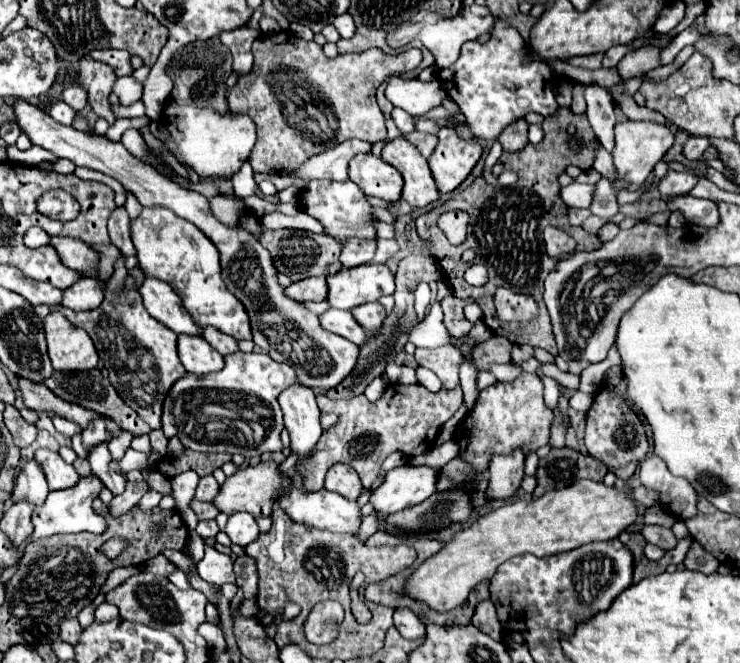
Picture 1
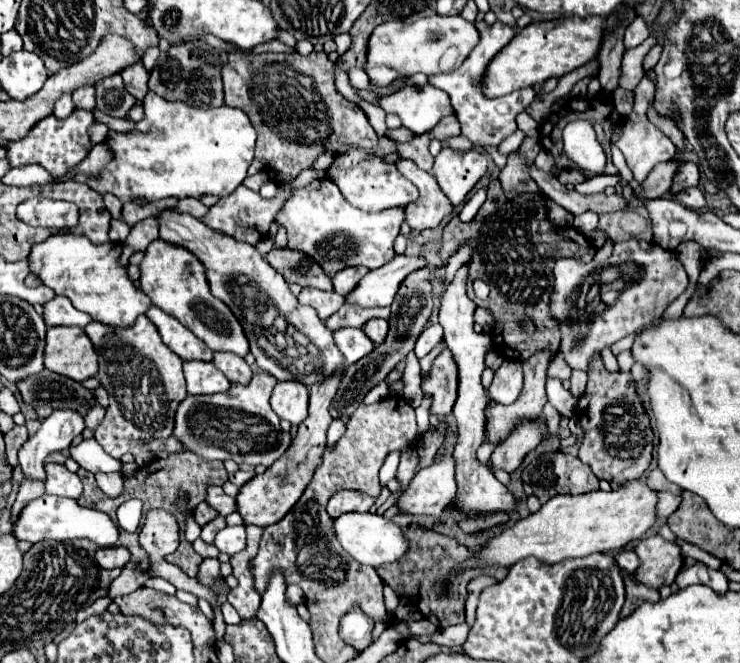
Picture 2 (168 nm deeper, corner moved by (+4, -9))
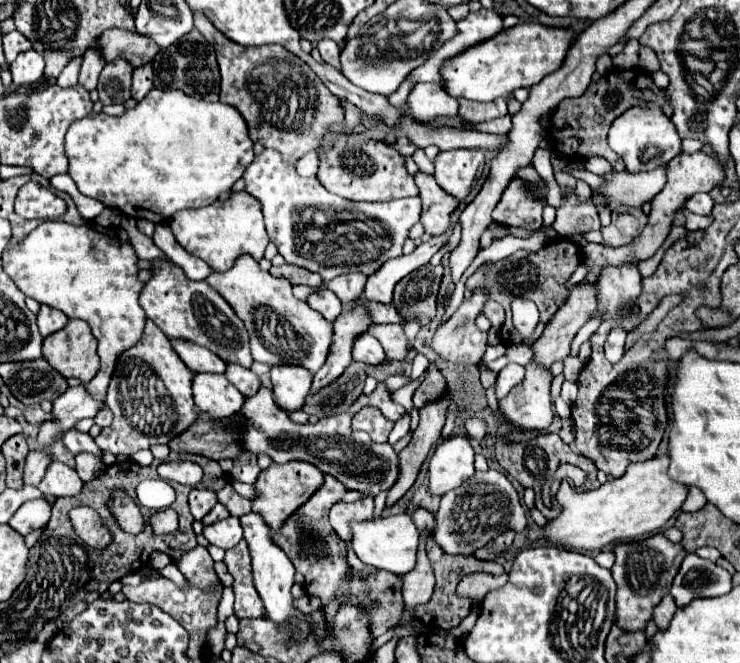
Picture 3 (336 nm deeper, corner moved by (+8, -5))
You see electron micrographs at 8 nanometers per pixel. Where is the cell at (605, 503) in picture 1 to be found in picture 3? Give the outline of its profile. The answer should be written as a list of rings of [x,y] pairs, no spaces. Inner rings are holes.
[[[662,455],[662,457],[654,457],[650,461],[644,461],[644,463],[632,463],[620,479],[612,479],[594,491],[574,491],[568,483],[562,483],[560,491],[558,491],[560,515],[554,519],[548,519],[548,523],[544,527],[540,527],[544,539],[558,547],[592,551],[592,549],[602,549],[610,543],[640,541],[650,533],[659,531],[660,527],[676,511],[680,511],[680,505],[684,503],[686,493],[688,493],[688,489],[684,485],[672,481],[666,475],[666,469],[668,469],[668,455]]]

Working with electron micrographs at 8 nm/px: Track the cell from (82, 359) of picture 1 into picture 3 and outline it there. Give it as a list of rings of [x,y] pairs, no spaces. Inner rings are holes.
[[[70,319],[68,325],[44,339],[42,357],[64,377],[90,381],[98,367],[98,341],[86,321]]]

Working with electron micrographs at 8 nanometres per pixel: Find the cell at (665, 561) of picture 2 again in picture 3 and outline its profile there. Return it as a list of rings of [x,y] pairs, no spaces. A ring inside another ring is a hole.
[[[656,533],[648,539],[620,543],[614,547],[616,563],[612,567],[612,577],[618,585],[616,593],[616,623],[626,631],[638,631],[646,627],[646,621],[652,617],[654,607],[664,595],[670,593],[674,575],[680,569],[680,563],[686,555],[680,543],[668,541],[664,535]]]

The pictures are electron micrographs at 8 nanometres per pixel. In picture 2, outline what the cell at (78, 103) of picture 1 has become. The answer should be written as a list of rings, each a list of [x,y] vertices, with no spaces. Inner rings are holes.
[[[82,85],[72,93],[74,105],[78,109],[94,109],[96,107],[96,89],[94,85]]]

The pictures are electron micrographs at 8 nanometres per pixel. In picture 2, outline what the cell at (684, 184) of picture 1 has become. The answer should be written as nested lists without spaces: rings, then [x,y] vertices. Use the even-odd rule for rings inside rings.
[[[698,187],[684,189],[682,193],[678,193],[678,195],[676,195],[676,199],[678,199],[684,207],[688,207],[688,209],[692,209],[692,211],[702,211],[702,209],[706,207],[704,193],[702,193]]]

